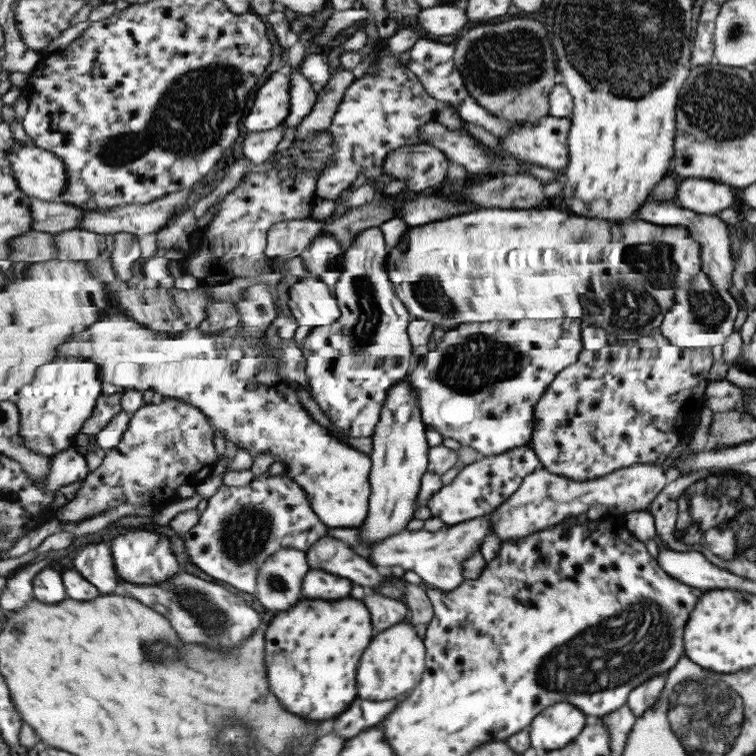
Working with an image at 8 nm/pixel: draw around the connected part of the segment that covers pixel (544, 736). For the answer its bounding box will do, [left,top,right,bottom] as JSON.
[529,701,587,753]

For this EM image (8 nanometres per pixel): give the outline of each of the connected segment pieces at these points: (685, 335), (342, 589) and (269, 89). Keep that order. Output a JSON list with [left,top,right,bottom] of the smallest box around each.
[[657,271,738,348],[303,570,353,600],[244,72,291,133]]

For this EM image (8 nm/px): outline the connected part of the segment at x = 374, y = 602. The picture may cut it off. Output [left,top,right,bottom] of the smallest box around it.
[365,594,408,634]

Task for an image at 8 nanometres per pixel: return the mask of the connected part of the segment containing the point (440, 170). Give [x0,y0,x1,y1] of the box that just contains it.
[383,143,448,195]

